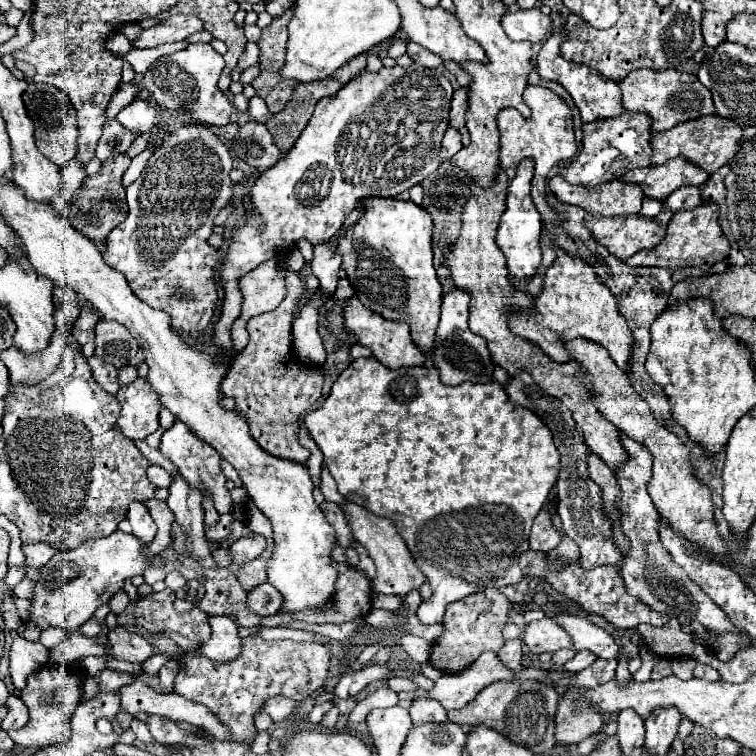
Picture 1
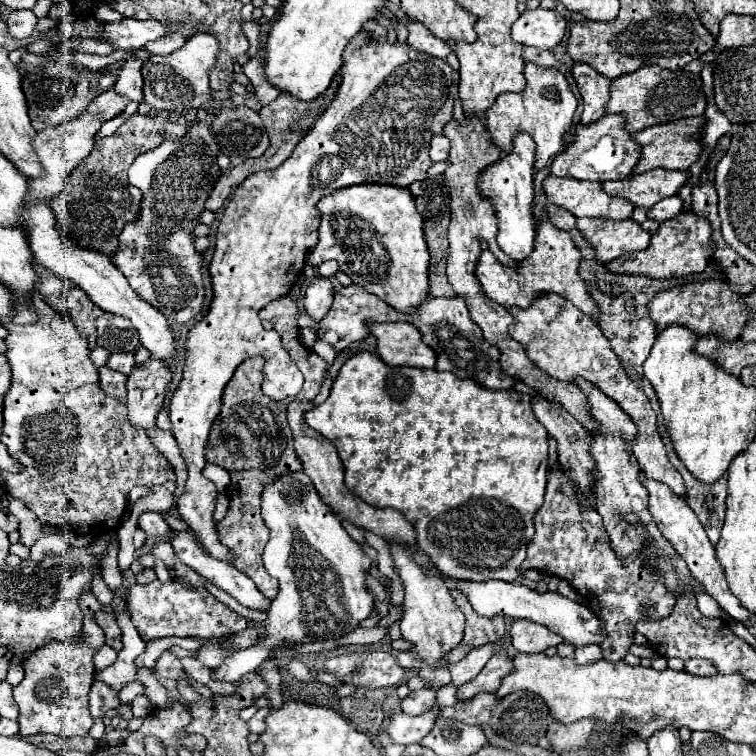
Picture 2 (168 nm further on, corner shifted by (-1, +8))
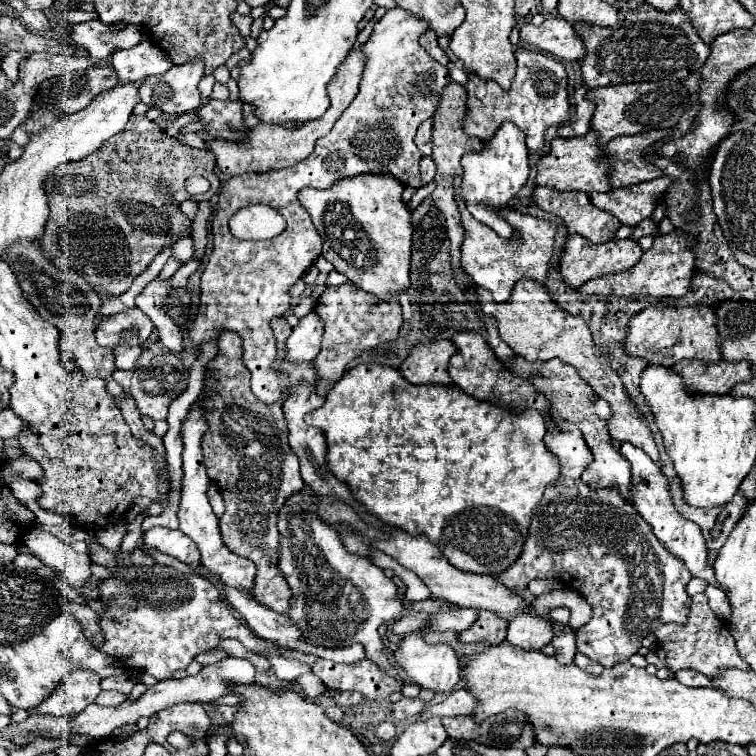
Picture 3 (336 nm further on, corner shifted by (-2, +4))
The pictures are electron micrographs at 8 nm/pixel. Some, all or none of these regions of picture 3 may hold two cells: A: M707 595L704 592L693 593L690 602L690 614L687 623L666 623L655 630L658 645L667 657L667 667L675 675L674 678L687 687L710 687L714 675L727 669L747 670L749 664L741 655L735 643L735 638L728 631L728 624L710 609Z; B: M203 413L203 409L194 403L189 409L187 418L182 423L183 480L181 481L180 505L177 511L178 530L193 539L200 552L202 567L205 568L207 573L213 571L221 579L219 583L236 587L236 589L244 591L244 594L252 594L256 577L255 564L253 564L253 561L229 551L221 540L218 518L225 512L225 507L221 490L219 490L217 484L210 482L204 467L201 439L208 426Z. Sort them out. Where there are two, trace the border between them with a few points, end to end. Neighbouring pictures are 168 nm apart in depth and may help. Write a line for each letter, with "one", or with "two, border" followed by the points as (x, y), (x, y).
A: two, border (674, 674), (680, 668), (690, 668), (702, 672), (709, 678)
B: two, border (210, 482), (206, 489), (206, 497), (212, 512), (217, 518)

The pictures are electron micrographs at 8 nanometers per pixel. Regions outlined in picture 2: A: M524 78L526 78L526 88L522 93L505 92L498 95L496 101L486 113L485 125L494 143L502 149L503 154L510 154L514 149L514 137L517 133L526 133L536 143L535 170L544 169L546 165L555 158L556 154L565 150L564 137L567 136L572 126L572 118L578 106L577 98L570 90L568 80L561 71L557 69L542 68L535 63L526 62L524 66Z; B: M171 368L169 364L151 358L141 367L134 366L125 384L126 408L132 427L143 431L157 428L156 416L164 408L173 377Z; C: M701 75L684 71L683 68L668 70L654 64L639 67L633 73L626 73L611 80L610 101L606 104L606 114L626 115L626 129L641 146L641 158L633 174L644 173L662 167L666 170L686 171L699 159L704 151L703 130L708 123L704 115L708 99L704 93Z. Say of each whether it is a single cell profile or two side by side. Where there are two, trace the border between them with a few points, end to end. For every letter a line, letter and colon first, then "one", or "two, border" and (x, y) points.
A: one
B: one
C: two, border (703, 115), (661, 122), (647, 126), (633, 134)

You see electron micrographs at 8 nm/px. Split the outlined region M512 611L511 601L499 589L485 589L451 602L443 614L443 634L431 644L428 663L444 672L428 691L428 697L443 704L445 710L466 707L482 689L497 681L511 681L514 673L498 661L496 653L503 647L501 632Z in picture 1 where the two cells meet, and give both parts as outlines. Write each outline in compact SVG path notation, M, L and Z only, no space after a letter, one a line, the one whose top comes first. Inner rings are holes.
M485 589L449 603L443 614L443 634L432 642L428 663L444 673L460 673L484 652L497 653L505 643L501 632L510 621L510 611L511 601L499 589Z
M484 652L460 673L444 673L428 691L428 697L443 704L445 710L466 707L482 689L497 681L511 681L514 673L498 661L496 653Z

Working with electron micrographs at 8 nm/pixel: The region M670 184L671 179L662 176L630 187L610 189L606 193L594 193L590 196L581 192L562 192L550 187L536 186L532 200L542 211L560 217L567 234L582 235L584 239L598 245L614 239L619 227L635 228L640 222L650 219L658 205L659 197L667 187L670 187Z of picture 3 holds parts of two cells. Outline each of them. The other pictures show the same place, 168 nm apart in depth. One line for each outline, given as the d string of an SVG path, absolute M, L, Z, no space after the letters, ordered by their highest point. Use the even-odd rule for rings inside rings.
M667 176L656 177L630 187L594 193L589 196L589 200L597 209L613 215L619 220L620 225L635 228L640 222L652 217L659 197L670 184L671 179Z
M536 186L533 190L532 200L542 211L552 213L563 220L567 234L582 235L594 245L607 243L615 238L615 233L619 230L619 220L613 215L597 209L591 204L589 195L581 192L562 192L555 191L550 187Z

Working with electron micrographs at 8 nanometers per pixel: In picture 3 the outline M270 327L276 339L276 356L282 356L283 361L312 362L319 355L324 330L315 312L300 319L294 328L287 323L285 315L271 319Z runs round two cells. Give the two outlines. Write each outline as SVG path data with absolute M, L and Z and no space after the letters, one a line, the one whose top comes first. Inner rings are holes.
M315 312L300 319L287 339L283 361L291 361L291 363L314 361L320 353L323 332L323 322Z
M285 315L271 319L270 327L276 339L276 356L284 356L286 342L288 337L291 336L292 327L287 323Z

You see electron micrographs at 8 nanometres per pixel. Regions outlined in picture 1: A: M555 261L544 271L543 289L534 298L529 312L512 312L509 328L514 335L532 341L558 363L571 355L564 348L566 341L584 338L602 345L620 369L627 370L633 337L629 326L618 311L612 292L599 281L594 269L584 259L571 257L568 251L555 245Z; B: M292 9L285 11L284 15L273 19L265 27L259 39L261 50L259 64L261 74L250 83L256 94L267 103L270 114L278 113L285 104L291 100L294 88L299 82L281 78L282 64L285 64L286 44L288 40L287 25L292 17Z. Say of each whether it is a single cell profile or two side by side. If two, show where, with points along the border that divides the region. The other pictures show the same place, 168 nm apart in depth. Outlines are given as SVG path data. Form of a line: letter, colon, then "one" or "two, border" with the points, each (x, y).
A: one
B: one

